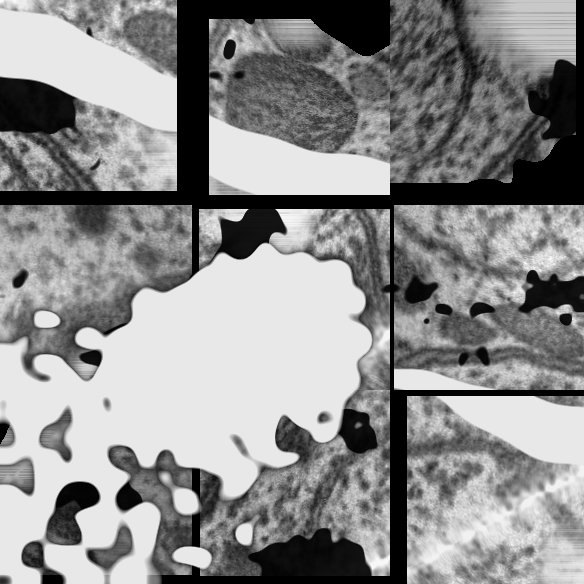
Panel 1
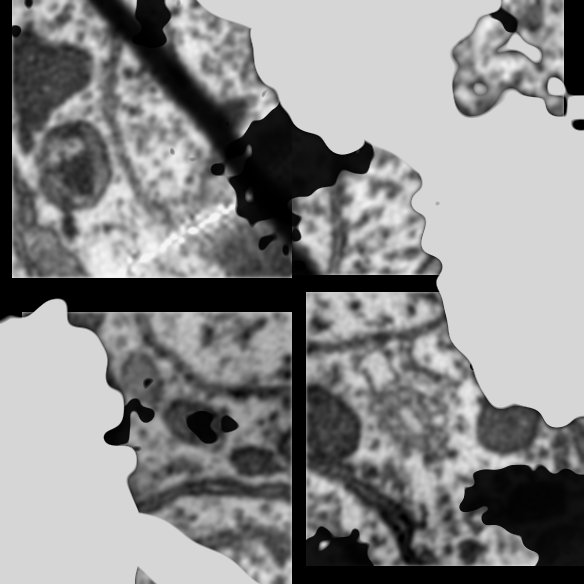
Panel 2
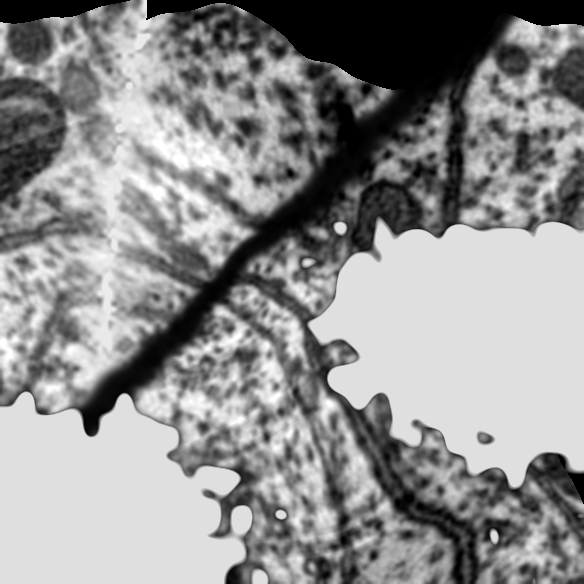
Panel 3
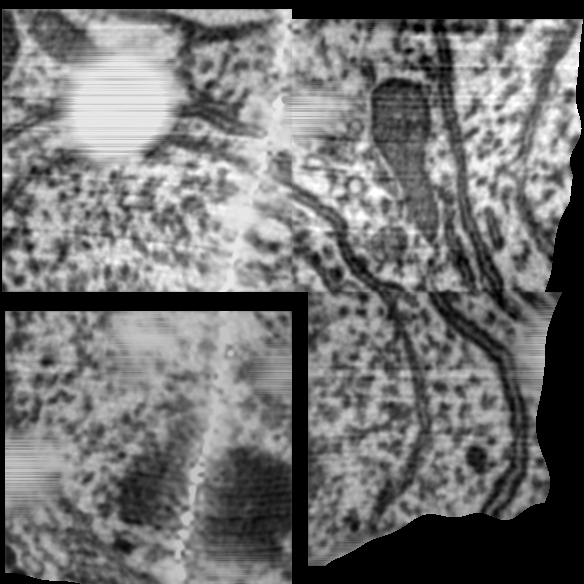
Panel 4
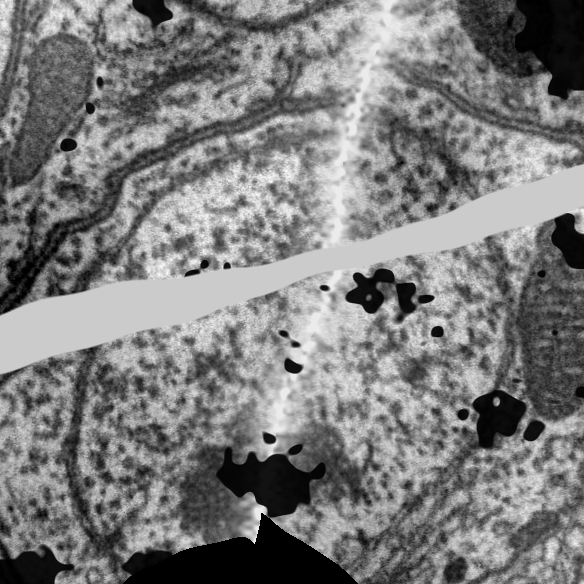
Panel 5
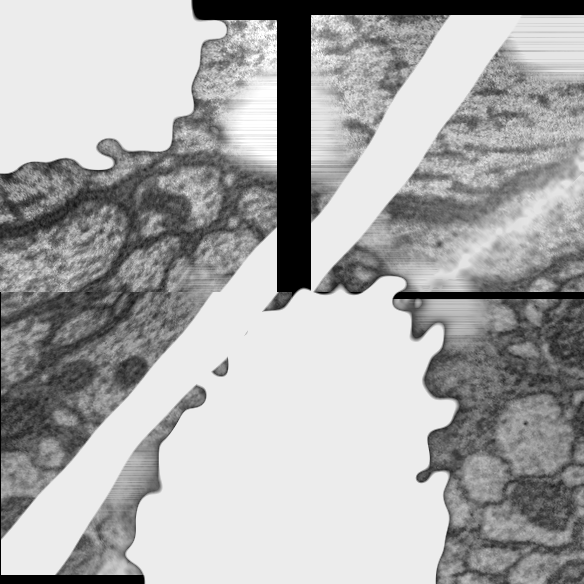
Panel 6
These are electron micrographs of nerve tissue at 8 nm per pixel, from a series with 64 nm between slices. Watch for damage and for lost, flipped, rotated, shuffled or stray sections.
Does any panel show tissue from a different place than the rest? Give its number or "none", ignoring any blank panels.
6

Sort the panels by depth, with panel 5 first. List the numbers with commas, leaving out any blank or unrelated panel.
5, 4, 3, 1, 2

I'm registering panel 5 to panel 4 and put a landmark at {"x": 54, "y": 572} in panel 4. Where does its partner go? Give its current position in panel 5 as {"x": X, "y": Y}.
{"x": 420, "y": 567}

